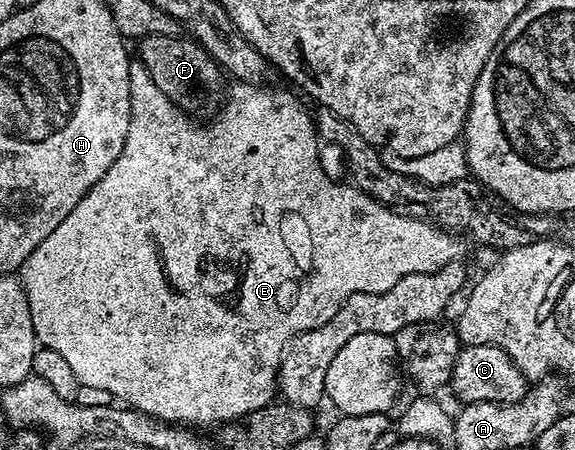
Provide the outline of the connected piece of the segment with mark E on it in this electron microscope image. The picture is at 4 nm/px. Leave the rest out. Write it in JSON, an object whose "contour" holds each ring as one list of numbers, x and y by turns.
{"contour":[[139,60,130,61,130,132,126,132,126,144,122,144,122,152,118,156,118,160,114,160,114,164,110,164,106,176,102,176,102,180,98,180,98,184,94,184,94,188,90,188,90,192,86,192,86,196,82,196,82,200,78,200,78,204,72,209,70,216,66,216,66,220,62,220,62,224,58,224,58,228,54,228,54,232,50,232,50,236,46,236,46,240,42,240,42,244,38,244,38,248,34,248,34,252,30,252,30,256,18,271,18,277,20,282,23,283,24,291,28,296,37,343,43,349,59,352,60,355,65,357,66,364,70,364,70,368,74,368,74,376,80,381,81,387,88,389,89,386,92,390,105,390,106,393,113,394,116,398,121,398,121,400,116,400,127,404,131,409,138,410,141,414,149,414,151,418,159,418,161,421,176,421,180,424,189,424,194,428,200,428,196,426,216,425,216,427,219,427,223,423,234,422,237,418,244,418,250,412,269,405,277,397,278,371,280,361,284,359,284,347,302,332,313,330,322,324,326,324,326,320,330,320,330,316,334,316,334,312,338,312,338,308,347,298,354,296,358,292,386,292,386,288,394,288,394,284,398,284,398,280,402,280,402,276,438,272,438,268,455,262,461,257,461,239,453,234,451,230,446,230,444,227,435,224,429,224,423,217,411,216,406,212,397,212,393,207,385,206,377,198,372,198,369,194,363,194,362,191,356,189,355,185,348,184,348,186,343,186,342,183,328,178,327,172,320,167,319,148,321,149,321,147,318,145,318,135,313,115,311,113,307,114,296,103,295,96,297,97,297,95,291,89,288,89,289,91,275,90,274,87,268,85,236,82,233,85,233,90,231,87,230,97,225,101,215,121,211,124,201,124,185,114,184,111,179,110,164,95,162,88,158,88,158,84,154,84,154,80,150,80,150,72]]}

